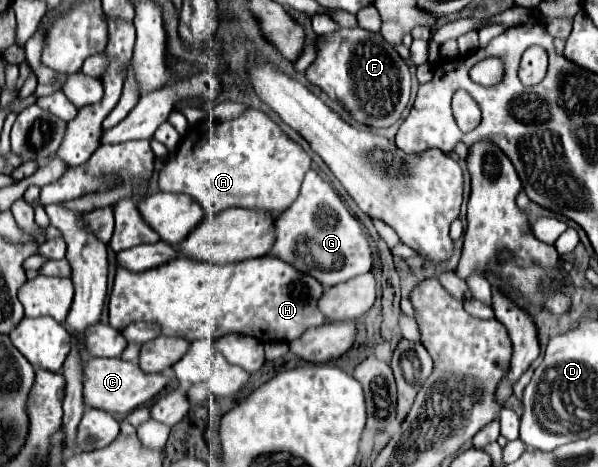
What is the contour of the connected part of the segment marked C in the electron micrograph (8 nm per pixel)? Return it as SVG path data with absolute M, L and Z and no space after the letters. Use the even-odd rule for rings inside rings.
M93 358L85 362L85 382L83 382L83 400L85 406L107 410L113 416L127 416L135 408L147 404L167 386L167 376L147 374L137 364L125 362L121 358Z

